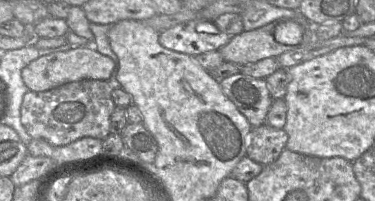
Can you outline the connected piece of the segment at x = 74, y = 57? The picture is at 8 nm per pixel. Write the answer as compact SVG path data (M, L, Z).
M79 47L38 57L22 69L21 76L29 90L42 92L84 79L108 80L114 68L115 63L111 58L97 50Z

